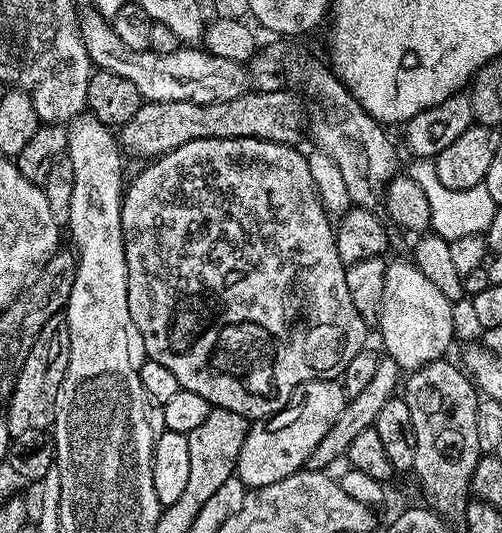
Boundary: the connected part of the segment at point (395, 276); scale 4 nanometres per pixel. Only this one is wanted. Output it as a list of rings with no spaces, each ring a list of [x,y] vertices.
[[[407,258],[396,259],[389,262],[384,269],[384,283],[380,286],[380,339],[384,342],[387,358],[393,359],[400,366],[401,372],[411,373],[417,371],[422,365],[433,363],[445,354],[444,350],[452,343],[452,307],[453,300],[448,299],[438,285],[433,285],[416,268],[416,264]]]

